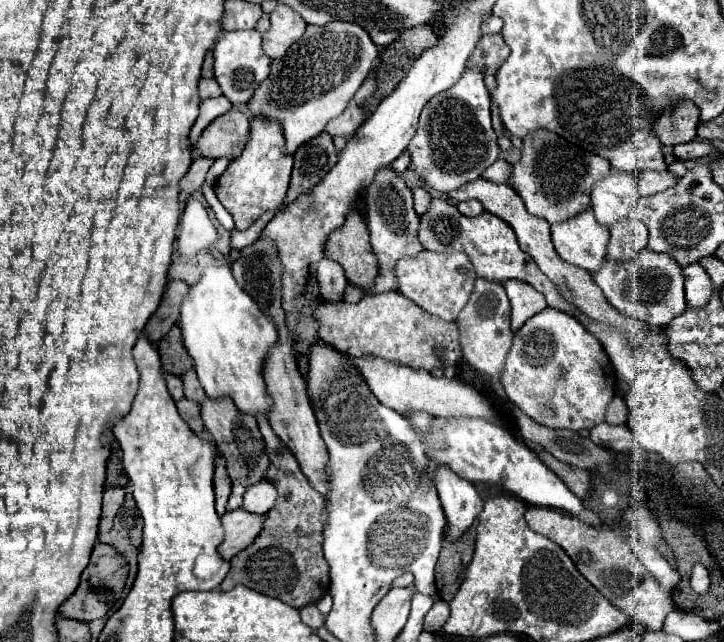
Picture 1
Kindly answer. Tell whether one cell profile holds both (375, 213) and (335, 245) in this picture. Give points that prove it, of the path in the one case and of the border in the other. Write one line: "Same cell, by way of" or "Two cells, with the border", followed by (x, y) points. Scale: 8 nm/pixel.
Two cells, with the border (364, 216), (365, 223), (367, 224), (367, 229), (369, 232), (370, 244), (372, 245), (372, 250), (374, 251), (374, 254), (377, 258)

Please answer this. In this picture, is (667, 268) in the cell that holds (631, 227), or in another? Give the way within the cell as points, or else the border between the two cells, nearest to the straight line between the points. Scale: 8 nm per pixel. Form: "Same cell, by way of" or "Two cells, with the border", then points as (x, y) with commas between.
Two cells, with the border (607, 257), (616, 260), (629, 260), (633, 257), (636, 257), (637, 253), (640, 253), (640, 250), (642, 248), (645, 248), (647, 245)

